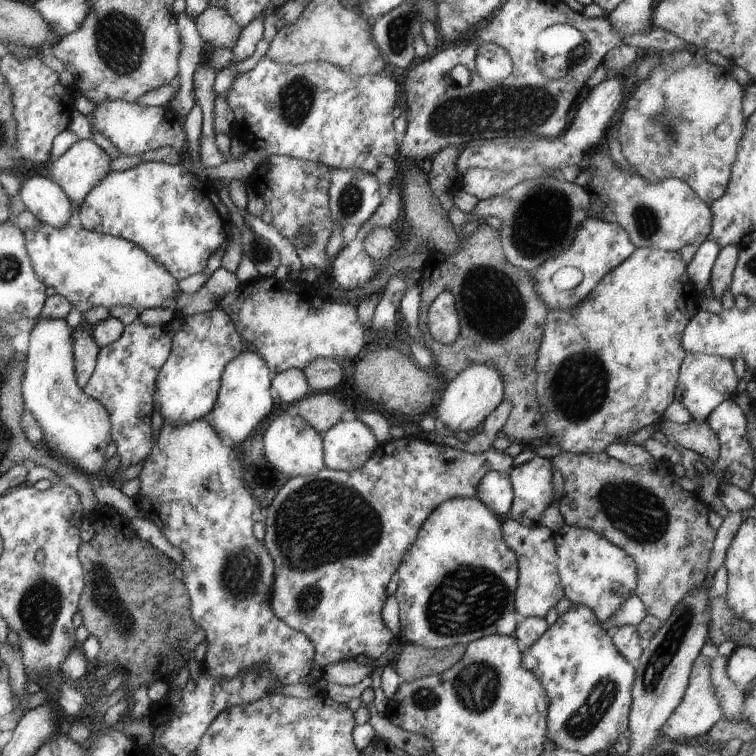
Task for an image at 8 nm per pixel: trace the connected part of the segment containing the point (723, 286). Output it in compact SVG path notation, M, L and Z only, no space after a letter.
M728 245L719 250L709 280L714 297L722 300L724 292L730 288L731 280L740 254L737 246Z

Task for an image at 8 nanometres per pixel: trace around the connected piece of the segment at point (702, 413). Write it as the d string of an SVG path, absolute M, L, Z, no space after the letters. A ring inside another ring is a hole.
M687 353L687 358L683 360L679 370L675 399L684 404L692 419L704 421L720 403L735 398L738 382L738 376L734 373L733 360L718 355Z

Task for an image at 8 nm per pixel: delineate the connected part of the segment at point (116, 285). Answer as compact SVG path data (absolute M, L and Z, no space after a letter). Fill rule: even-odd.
M71 221L66 227L54 228L41 223L36 228L27 228L27 251L31 255L35 272L43 279L43 283L52 286L58 295L64 296L73 307L81 312L104 306L109 310L123 306L137 309L140 313L150 309L172 309L176 311L175 300L181 291L178 287L179 278L172 276L168 269L154 260L140 245L132 241L89 231L78 221Z

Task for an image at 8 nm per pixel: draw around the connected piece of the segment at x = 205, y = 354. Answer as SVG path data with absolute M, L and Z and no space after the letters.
M220 306L214 310L188 315L172 338L171 358L159 374L157 403L166 423L181 425L203 419L215 407L227 364L245 352L243 335L231 316Z

